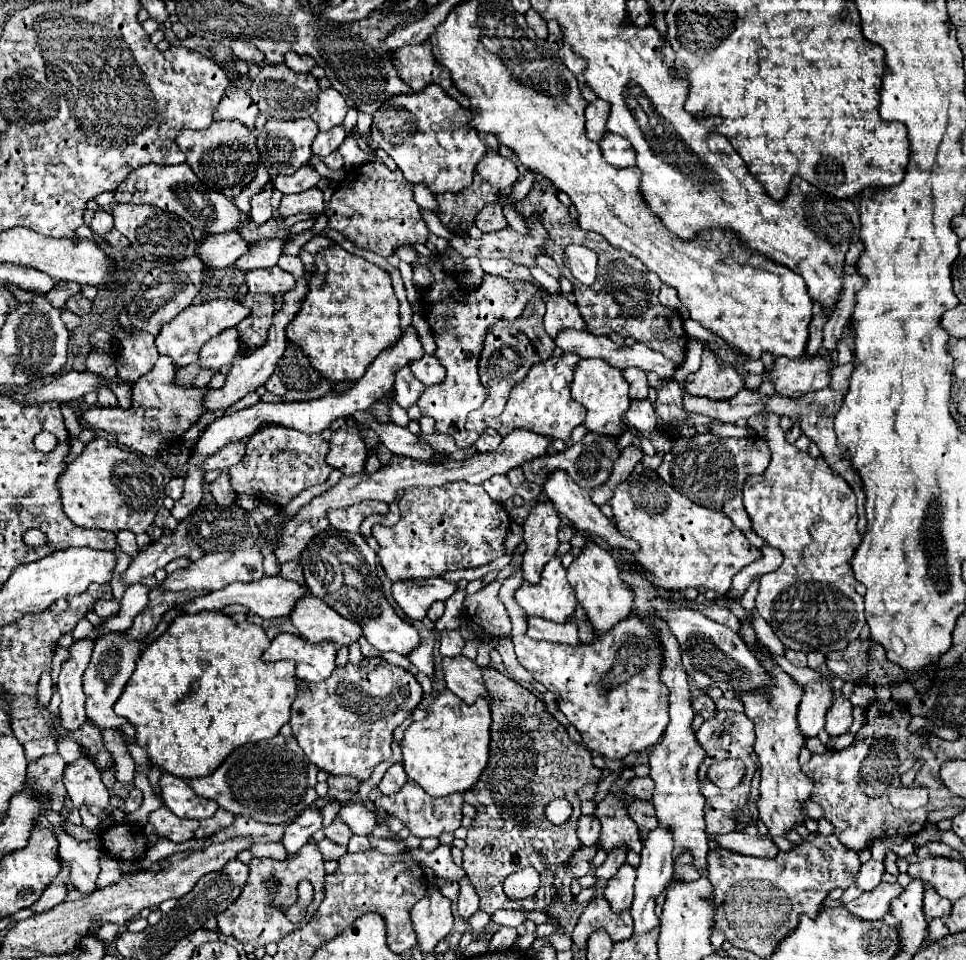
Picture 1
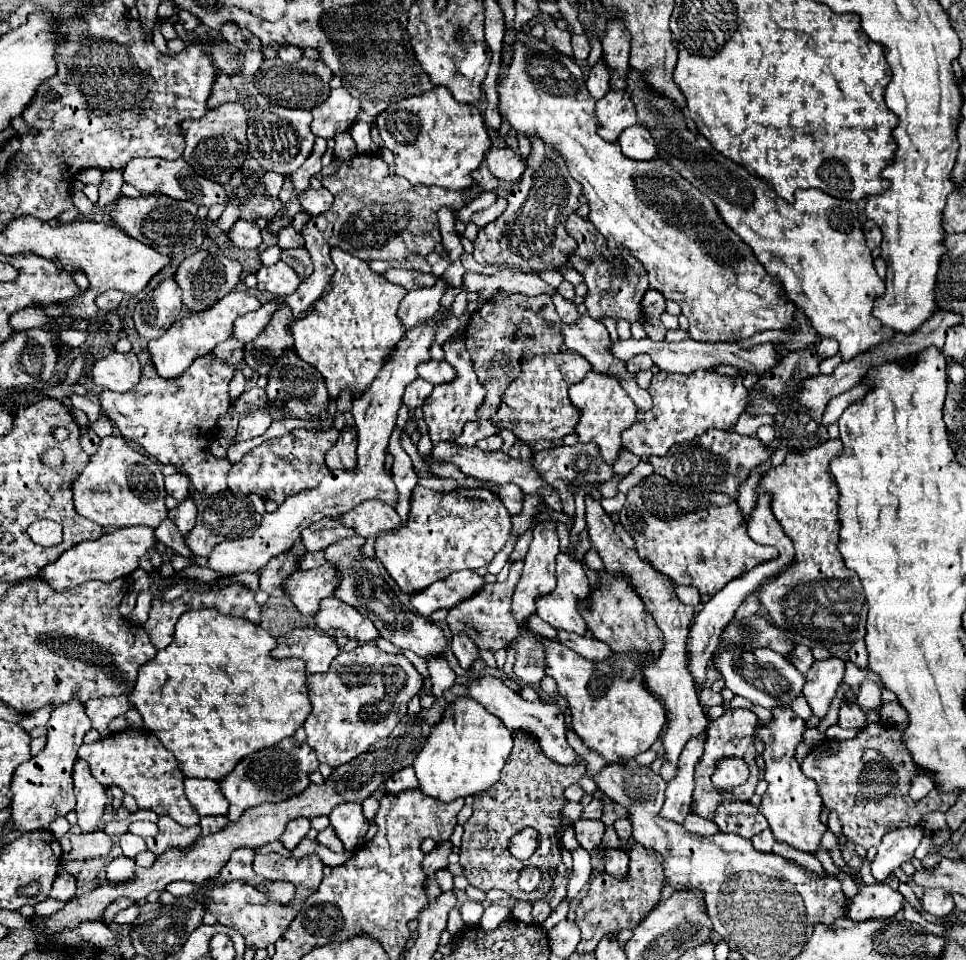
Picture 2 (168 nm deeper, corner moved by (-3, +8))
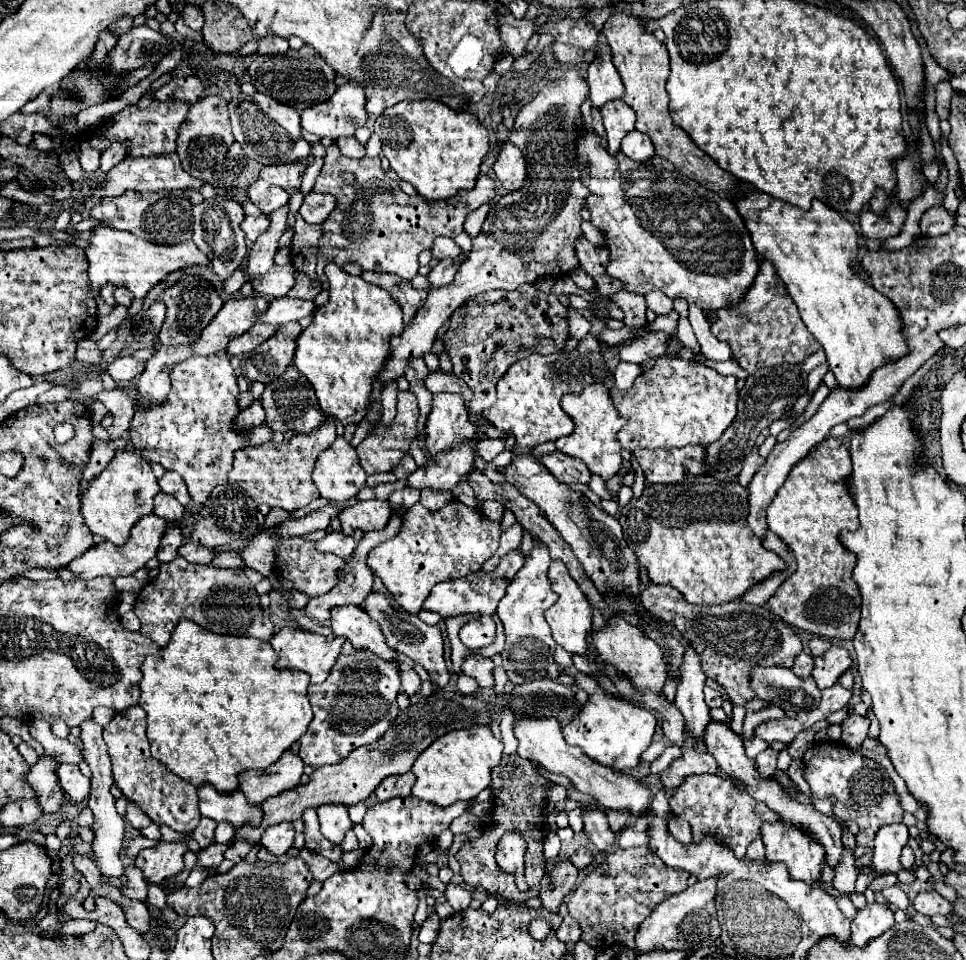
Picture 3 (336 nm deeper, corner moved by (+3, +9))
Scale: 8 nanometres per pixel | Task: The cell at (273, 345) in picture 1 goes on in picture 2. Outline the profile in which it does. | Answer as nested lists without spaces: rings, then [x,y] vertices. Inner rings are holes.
[[[356,155],[350,161],[342,161],[338,157],[332,159],[338,161],[338,167],[332,175],[322,177],[322,185],[334,195],[334,205],[330,211],[312,217],[302,229],[302,235],[306,239],[306,249],[314,263],[314,273],[306,277],[292,295],[286,297],[286,305],[290,305],[296,319],[300,319],[300,313],[322,297],[324,289],[332,279],[330,249],[340,247],[342,251],[348,251],[350,255],[362,261],[382,259],[382,261],[400,261],[406,265],[410,253],[426,257],[428,253],[434,251],[436,243],[440,243],[442,237],[436,215],[440,207],[452,209],[455,230],[463,235],[466,223],[458,218],[458,211],[482,193],[478,185],[474,185],[472,191],[458,191],[458,193],[438,187],[410,185],[406,179],[390,177],[388,165],[378,155]]]

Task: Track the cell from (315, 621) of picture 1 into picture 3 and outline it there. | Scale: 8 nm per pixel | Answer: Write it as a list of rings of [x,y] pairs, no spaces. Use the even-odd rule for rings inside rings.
[[[356,604],[334,606],[330,612],[330,628],[336,636],[344,636],[354,648],[364,648],[374,652],[384,660],[394,660],[396,652],[386,644],[380,626],[364,614]]]

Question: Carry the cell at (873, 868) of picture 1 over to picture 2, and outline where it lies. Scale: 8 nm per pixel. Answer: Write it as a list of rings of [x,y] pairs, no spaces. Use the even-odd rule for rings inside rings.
[[[922,825],[906,827],[906,829],[894,829],[882,837],[882,843],[878,847],[876,859],[872,861],[872,875],[878,881],[888,879],[902,863],[912,861],[916,847],[922,839]]]

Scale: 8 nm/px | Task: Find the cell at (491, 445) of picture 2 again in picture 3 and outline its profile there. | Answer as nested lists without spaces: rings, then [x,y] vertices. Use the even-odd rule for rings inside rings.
[[[496,438],[496,440],[480,440],[478,446],[476,446],[476,454],[484,460],[484,462],[490,462],[496,454],[500,454],[504,450],[504,440],[502,438]]]

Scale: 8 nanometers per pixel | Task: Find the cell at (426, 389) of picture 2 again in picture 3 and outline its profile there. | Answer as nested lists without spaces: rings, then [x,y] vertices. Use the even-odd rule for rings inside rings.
[[[410,390],[398,392],[398,414],[396,414],[392,426],[390,428],[384,428],[380,424],[380,428],[376,428],[376,432],[372,432],[368,438],[364,438],[358,444],[358,448],[356,448],[358,458],[360,458],[360,464],[362,464],[362,468],[368,474],[374,474],[374,472],[390,472],[400,462],[402,454],[410,450],[412,438],[418,434],[418,428],[416,428],[418,416],[420,416],[420,410],[418,410],[418,400],[414,396],[414,392],[410,392]]]

